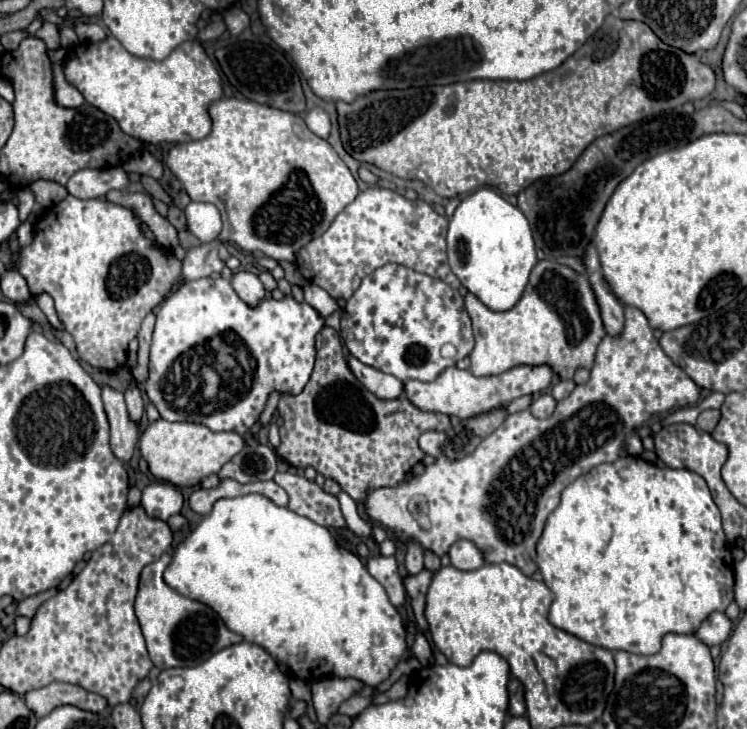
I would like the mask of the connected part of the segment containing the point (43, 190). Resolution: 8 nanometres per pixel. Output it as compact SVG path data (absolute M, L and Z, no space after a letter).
M35 180L33 184L29 184L29 190L35 194L37 204L43 208L59 204L67 196L67 188L51 180Z

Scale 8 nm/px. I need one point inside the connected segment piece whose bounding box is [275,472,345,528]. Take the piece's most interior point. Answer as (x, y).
(306, 498)

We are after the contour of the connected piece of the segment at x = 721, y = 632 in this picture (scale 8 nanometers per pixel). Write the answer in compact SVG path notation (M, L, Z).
M713 612L701 626L695 636L703 640L707 646L723 644L731 634L731 620L725 616L725 612Z

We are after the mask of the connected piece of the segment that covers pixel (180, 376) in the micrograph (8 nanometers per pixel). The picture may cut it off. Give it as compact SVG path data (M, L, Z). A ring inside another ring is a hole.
M199 278L183 284L161 304L151 342L149 378L145 392L155 404L163 420L169 422L195 422L203 424L213 432L237 432L245 434L263 412L267 398L273 392L297 396L313 374L313 342L317 332L325 326L319 312L307 302L297 302L291 294L281 300L265 298L257 306L245 304L231 282L225 278ZM223 352L231 352L231 370L223 358Z

